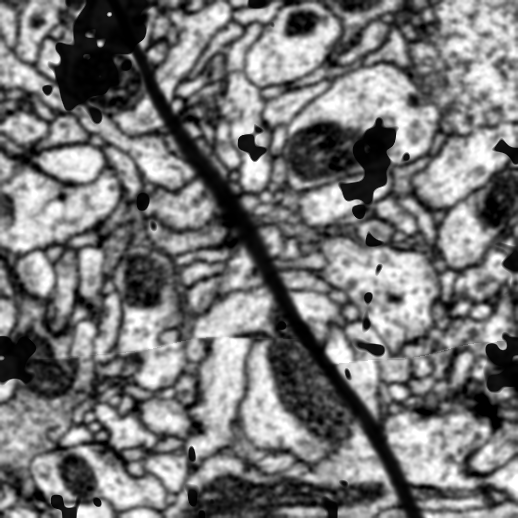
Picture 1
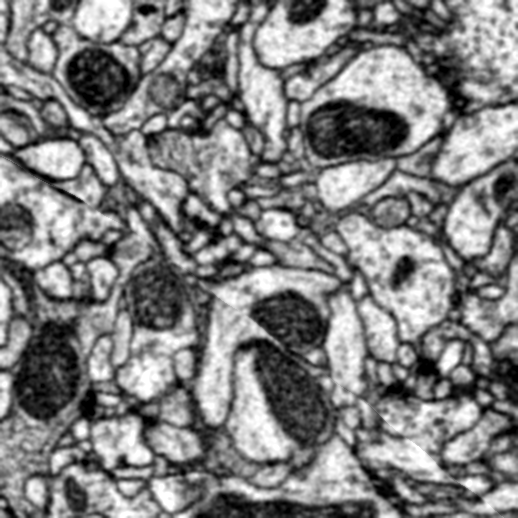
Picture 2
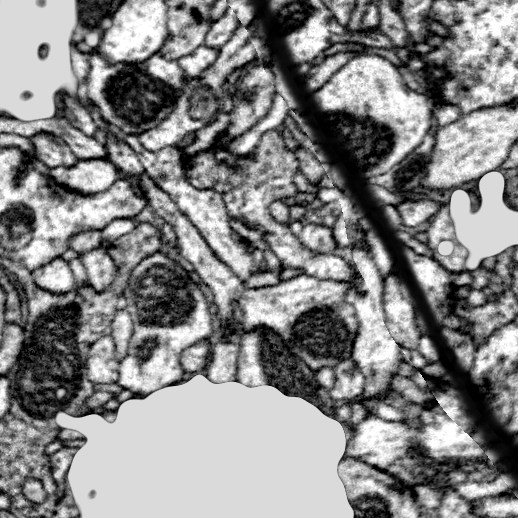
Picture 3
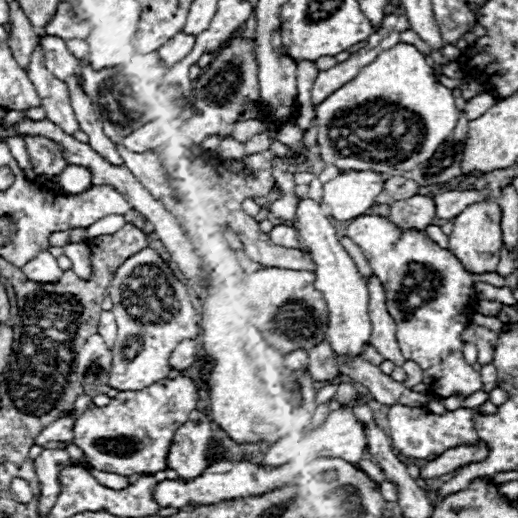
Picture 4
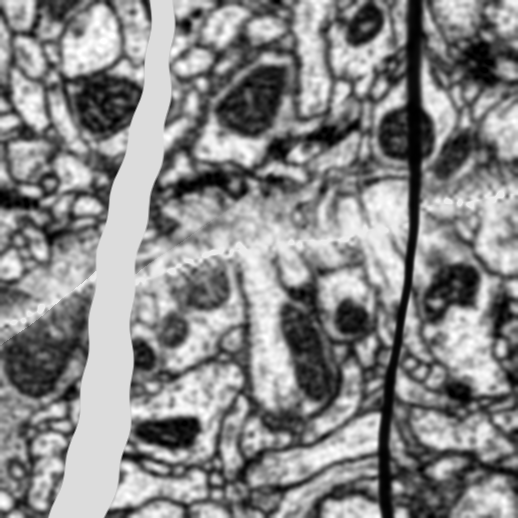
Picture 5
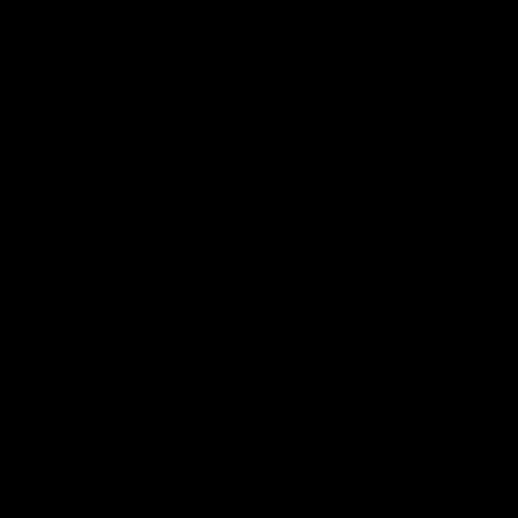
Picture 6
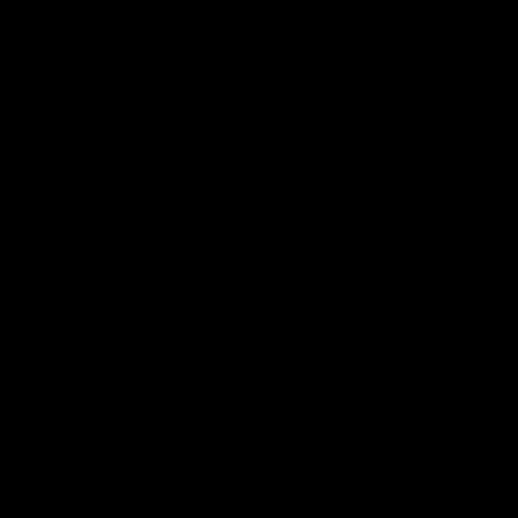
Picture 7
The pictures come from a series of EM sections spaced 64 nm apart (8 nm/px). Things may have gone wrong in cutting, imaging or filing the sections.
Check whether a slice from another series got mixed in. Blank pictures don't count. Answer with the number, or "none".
none

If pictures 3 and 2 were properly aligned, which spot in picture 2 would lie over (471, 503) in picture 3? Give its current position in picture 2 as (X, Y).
(446, 517)

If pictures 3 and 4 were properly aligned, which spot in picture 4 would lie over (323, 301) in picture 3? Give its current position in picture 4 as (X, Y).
(298, 291)

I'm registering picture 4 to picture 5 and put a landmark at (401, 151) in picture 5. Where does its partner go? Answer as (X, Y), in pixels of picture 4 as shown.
(358, 149)

